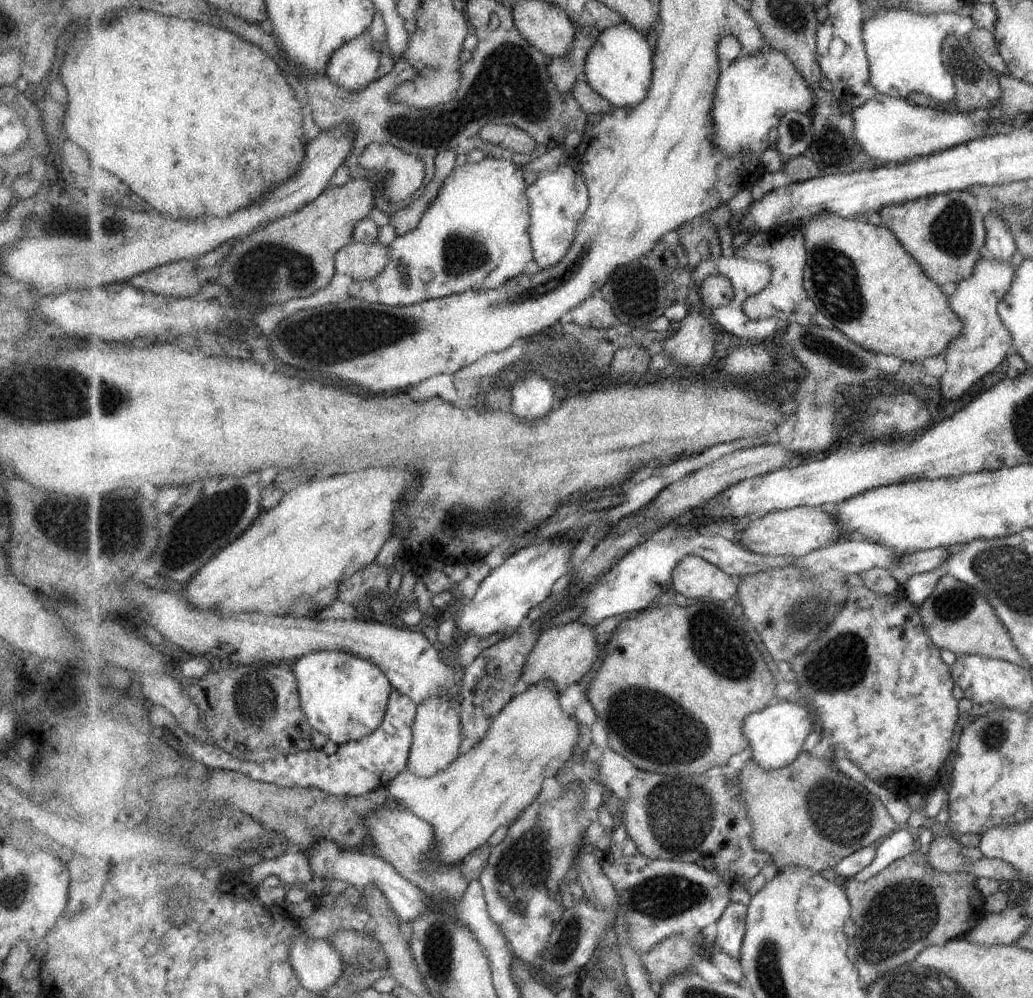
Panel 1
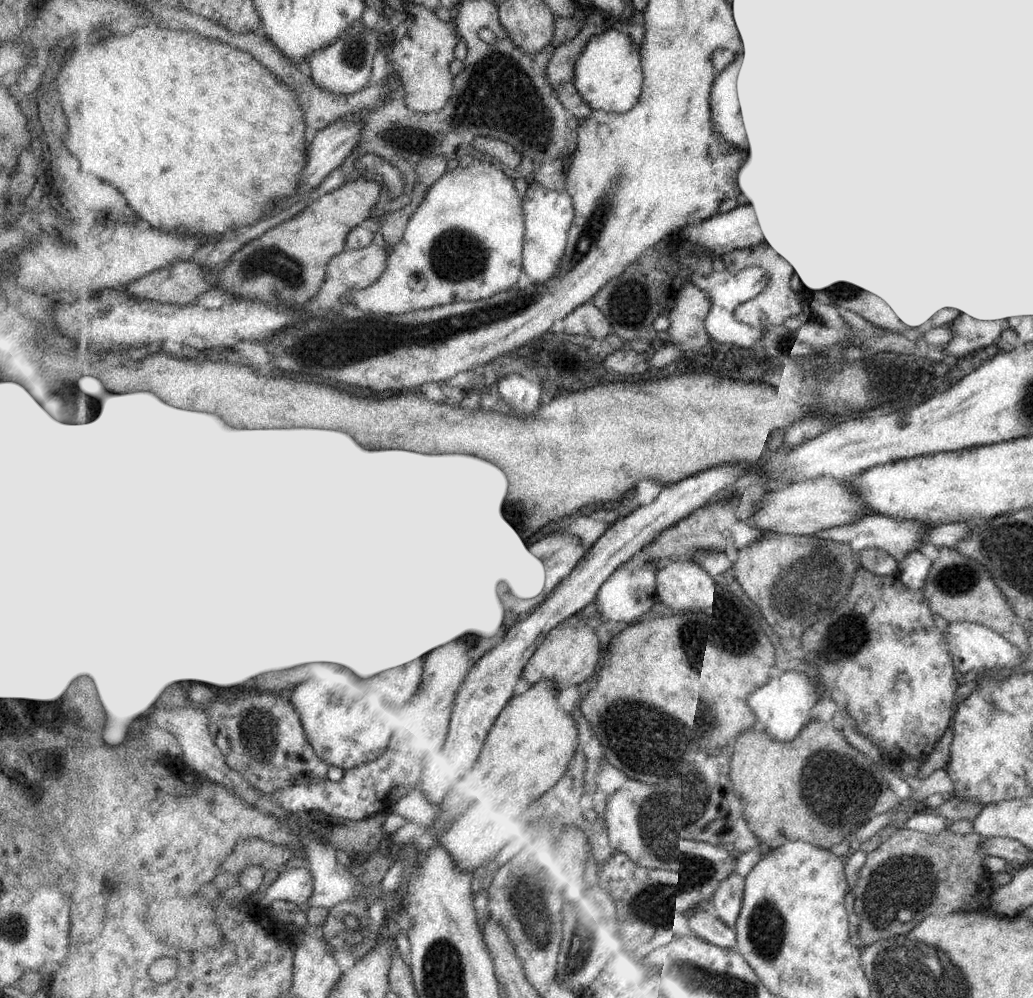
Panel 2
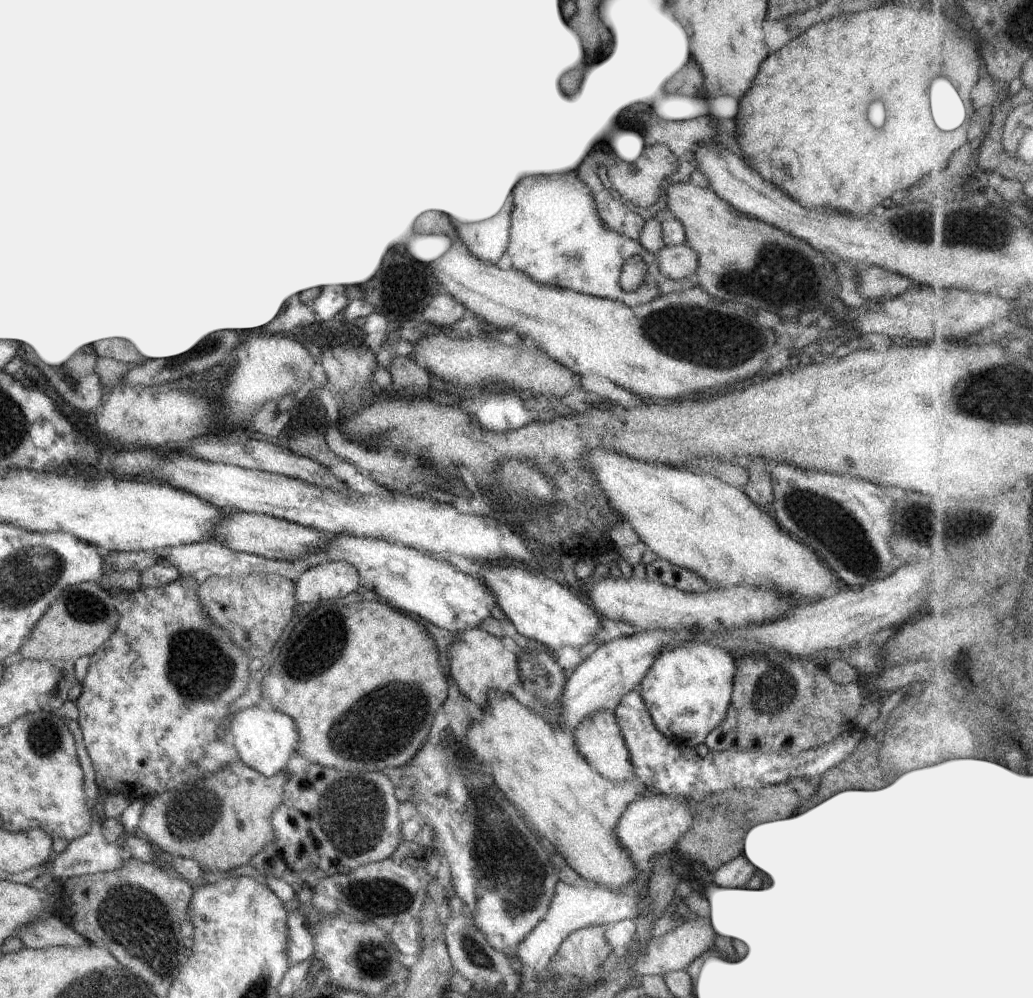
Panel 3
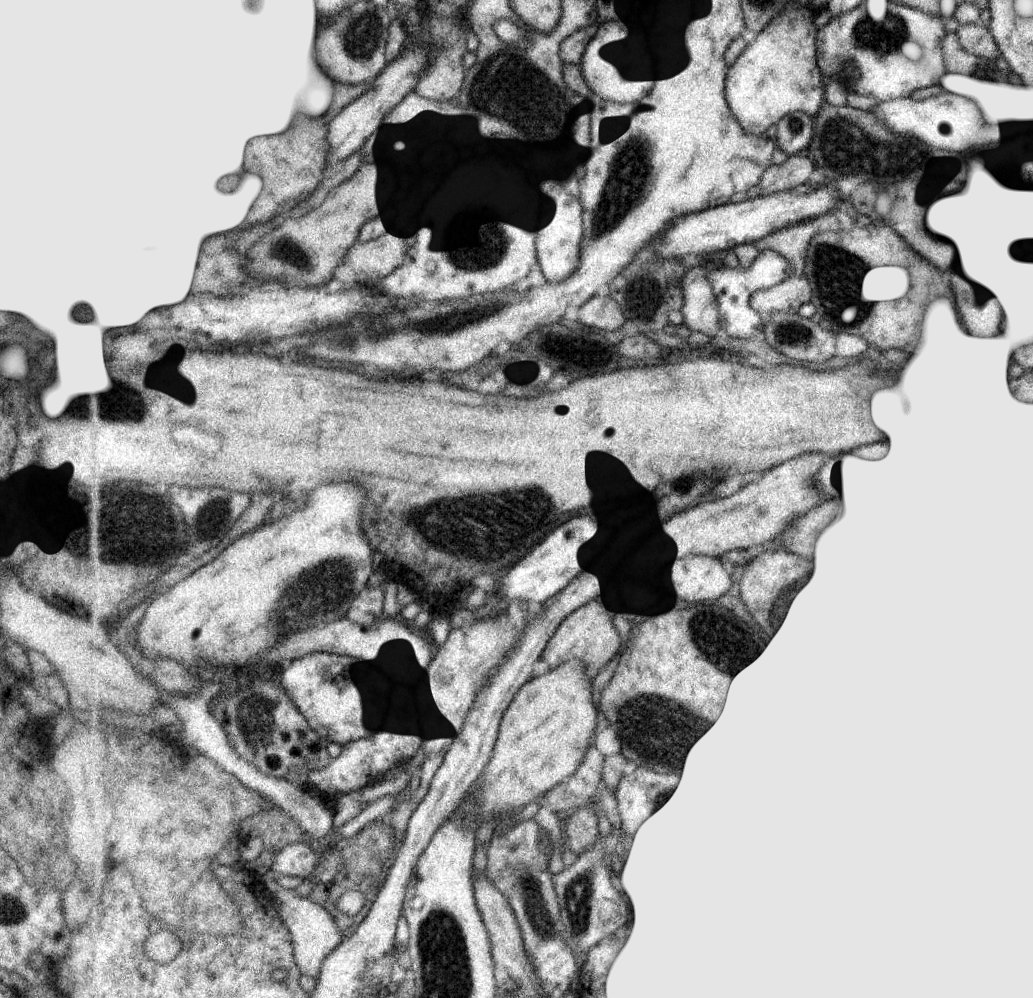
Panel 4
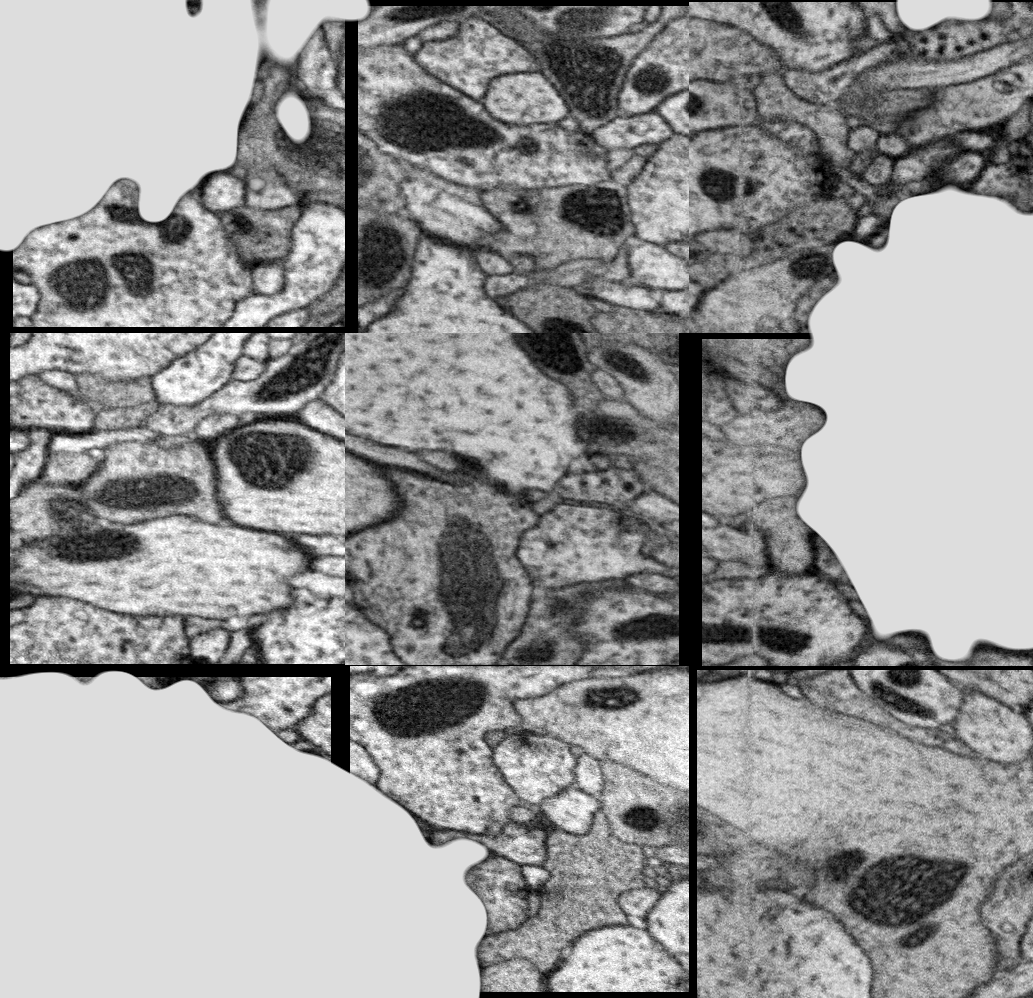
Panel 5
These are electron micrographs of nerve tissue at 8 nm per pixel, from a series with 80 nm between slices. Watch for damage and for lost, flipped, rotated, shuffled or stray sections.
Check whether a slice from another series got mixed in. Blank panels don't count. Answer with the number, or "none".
5

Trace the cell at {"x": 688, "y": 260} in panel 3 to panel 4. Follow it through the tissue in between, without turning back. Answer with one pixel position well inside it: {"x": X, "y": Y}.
{"x": 376, "y": 260}

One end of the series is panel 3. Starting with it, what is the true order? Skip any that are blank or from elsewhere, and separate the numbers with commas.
3, 1, 2, 4

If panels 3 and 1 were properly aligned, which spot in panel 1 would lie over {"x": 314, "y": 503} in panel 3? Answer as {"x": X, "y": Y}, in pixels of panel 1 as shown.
{"x": 718, "y": 503}

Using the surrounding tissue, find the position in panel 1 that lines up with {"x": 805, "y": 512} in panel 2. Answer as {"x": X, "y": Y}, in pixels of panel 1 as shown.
{"x": 808, "y": 536}

